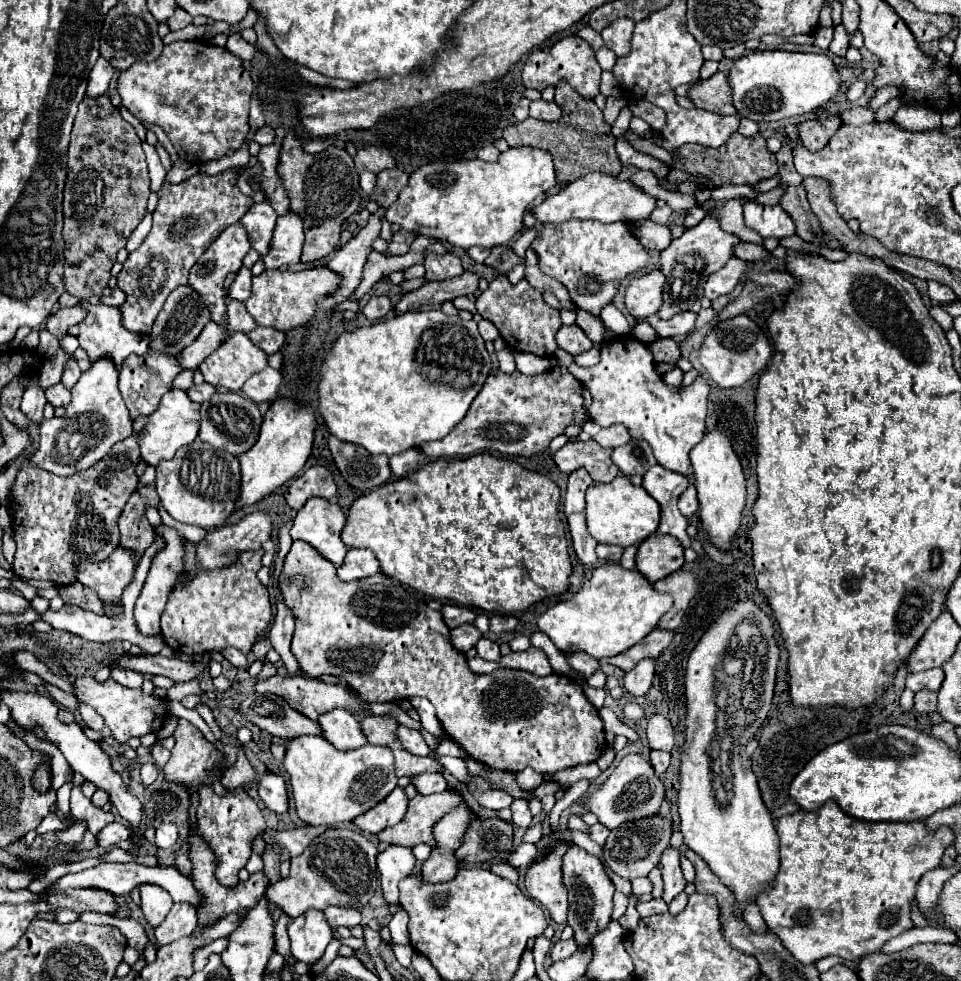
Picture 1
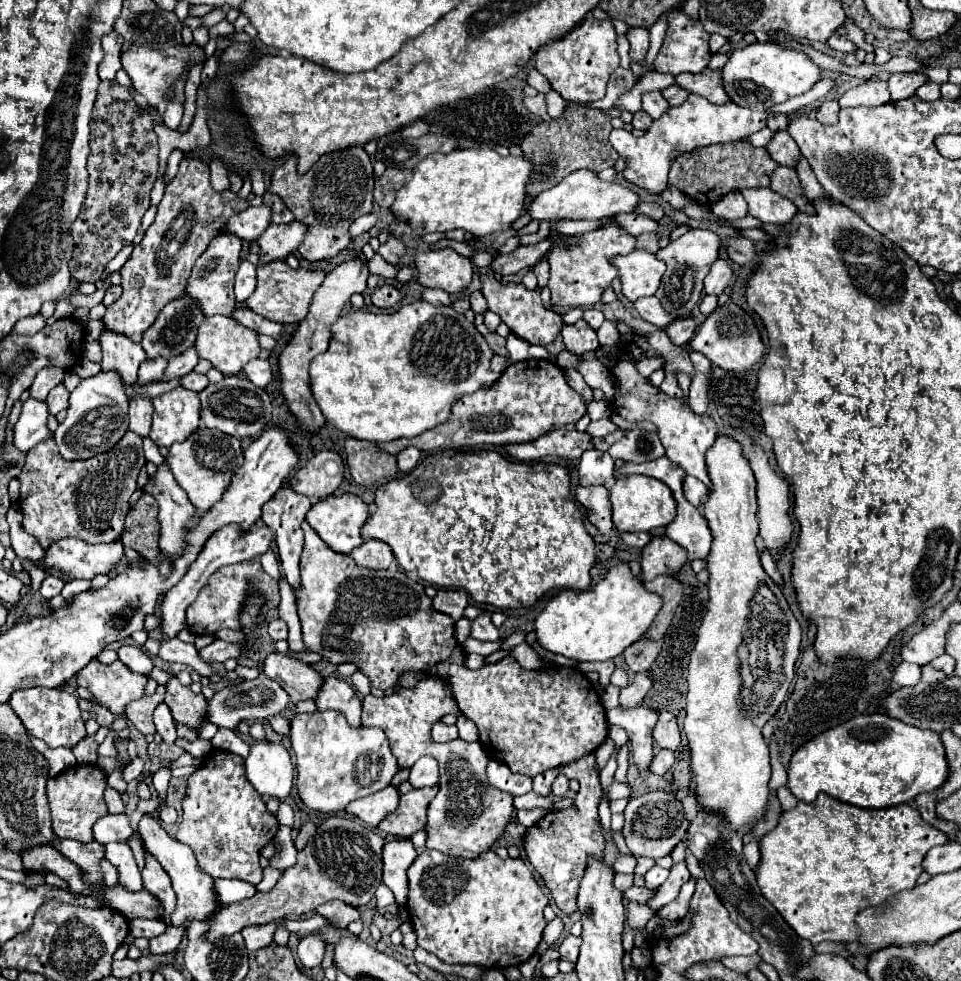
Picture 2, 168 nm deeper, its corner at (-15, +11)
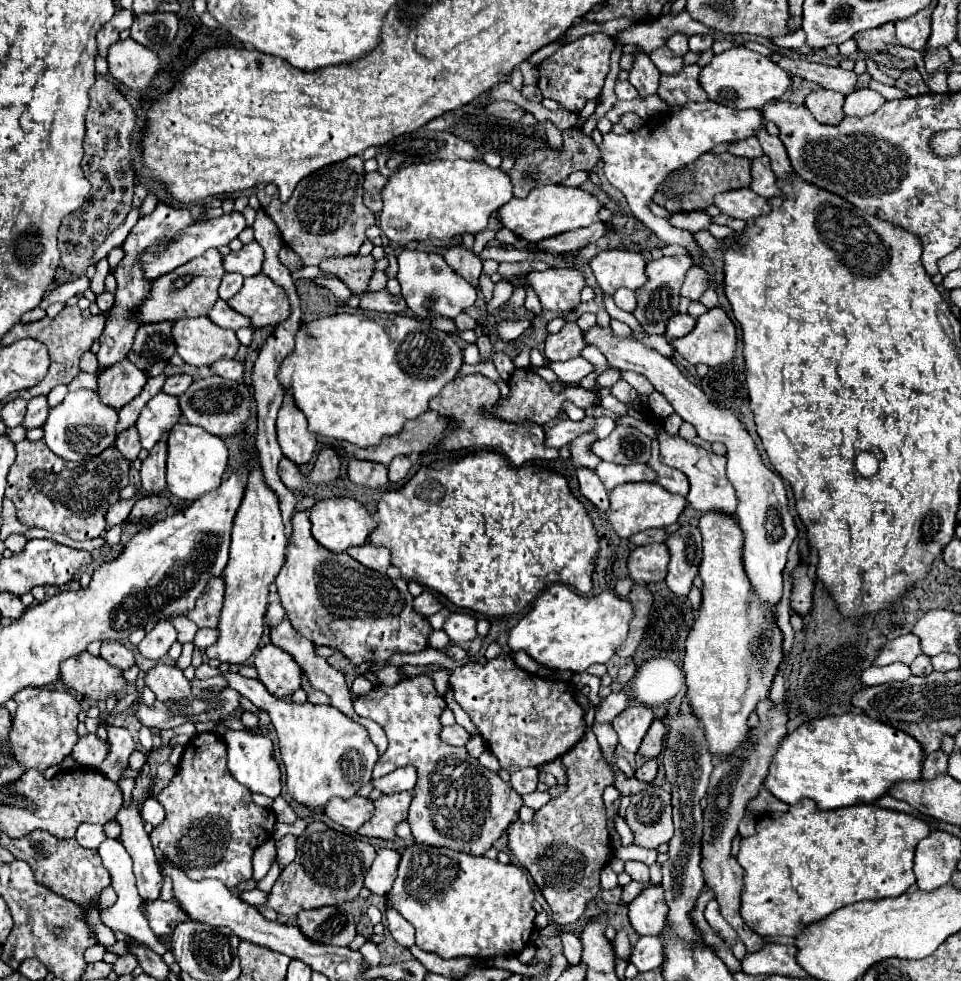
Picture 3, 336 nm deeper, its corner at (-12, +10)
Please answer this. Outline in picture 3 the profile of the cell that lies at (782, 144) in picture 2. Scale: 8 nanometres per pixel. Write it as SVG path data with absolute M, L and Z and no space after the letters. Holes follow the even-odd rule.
M746 138L746 140L740 140L740 142L734 142L730 146L730 152L736 154L736 156L744 156L744 158L760 158L764 152L762 152L762 146L756 138Z

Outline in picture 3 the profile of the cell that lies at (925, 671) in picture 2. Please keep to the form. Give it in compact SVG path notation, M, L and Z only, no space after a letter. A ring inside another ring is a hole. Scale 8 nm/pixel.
M920 654L920 658L916 658L912 664L910 664L910 670L914 676L928 676L932 672L932 666L930 666L930 658Z

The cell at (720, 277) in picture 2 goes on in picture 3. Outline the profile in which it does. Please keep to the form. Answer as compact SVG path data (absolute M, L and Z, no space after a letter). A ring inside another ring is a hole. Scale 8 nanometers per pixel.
M694 266L692 270L688 270L680 294L690 300L700 300L700 296L706 292L708 286L710 286L710 274L702 266Z

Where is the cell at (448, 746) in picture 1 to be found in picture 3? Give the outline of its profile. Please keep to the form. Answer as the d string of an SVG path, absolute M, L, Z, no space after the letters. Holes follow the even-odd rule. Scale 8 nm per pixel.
M428 676L404 680L394 688L380 684L366 696L354 700L356 714L378 722L388 736L388 750L378 758L372 776L380 778L388 772L382 764L396 764L390 772L406 764L412 764L418 770L414 800L408 812L414 842L422 846L452 848L470 856L484 856L506 828L518 820L522 798L496 772L480 766L466 748L450 746L440 740L440 714L444 708L446 702L436 694Z

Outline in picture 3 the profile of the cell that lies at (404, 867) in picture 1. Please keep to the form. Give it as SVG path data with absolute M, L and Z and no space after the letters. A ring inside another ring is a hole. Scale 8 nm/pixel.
M392 848L378 850L376 860L372 862L368 874L366 874L366 888L370 888L374 894L388 894L392 890L392 882L396 878L396 870L400 864L400 854Z

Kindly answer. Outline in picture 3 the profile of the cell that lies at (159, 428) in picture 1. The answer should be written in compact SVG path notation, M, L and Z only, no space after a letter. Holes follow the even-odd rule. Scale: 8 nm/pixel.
M156 394L140 412L136 428L140 432L142 448L152 450L158 440L172 430L182 418L182 410L178 404L178 396L172 394Z

